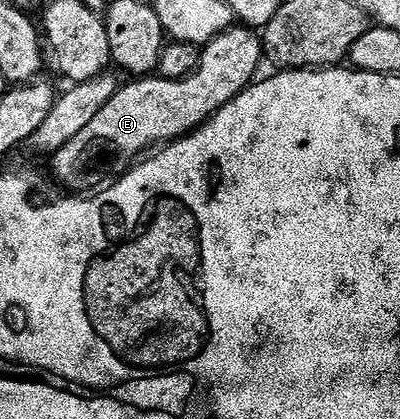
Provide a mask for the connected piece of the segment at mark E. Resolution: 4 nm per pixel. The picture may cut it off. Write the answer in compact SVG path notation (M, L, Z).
M234 25L201 48L198 65L188 77L138 77L127 87L126 84L119 86L112 101L108 101L68 145L53 152L55 177L66 186L67 192L97 192L115 177L125 175L139 157L159 145L169 145L189 135L207 123L224 104L245 91L259 74L258 55L259 36L245 26Z

